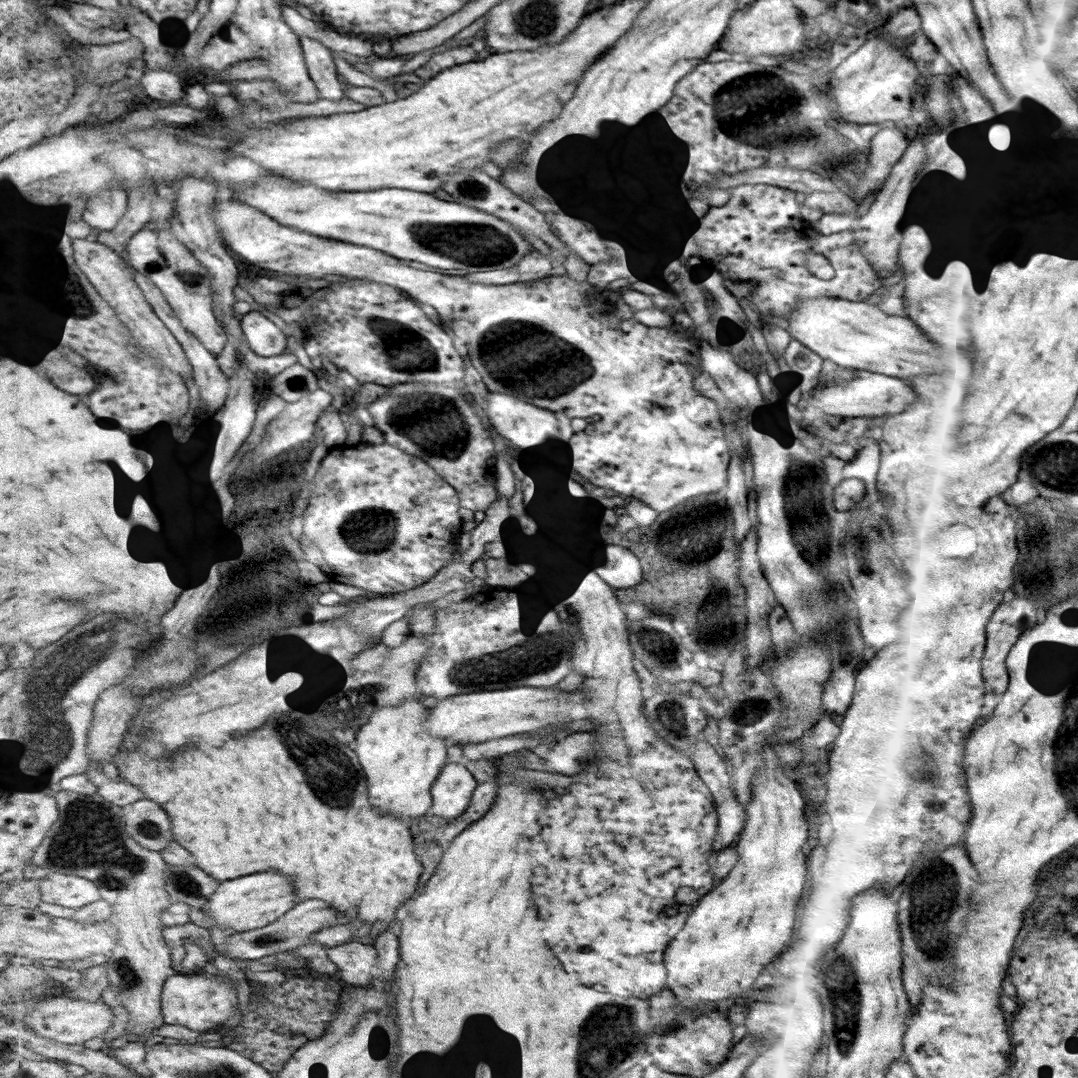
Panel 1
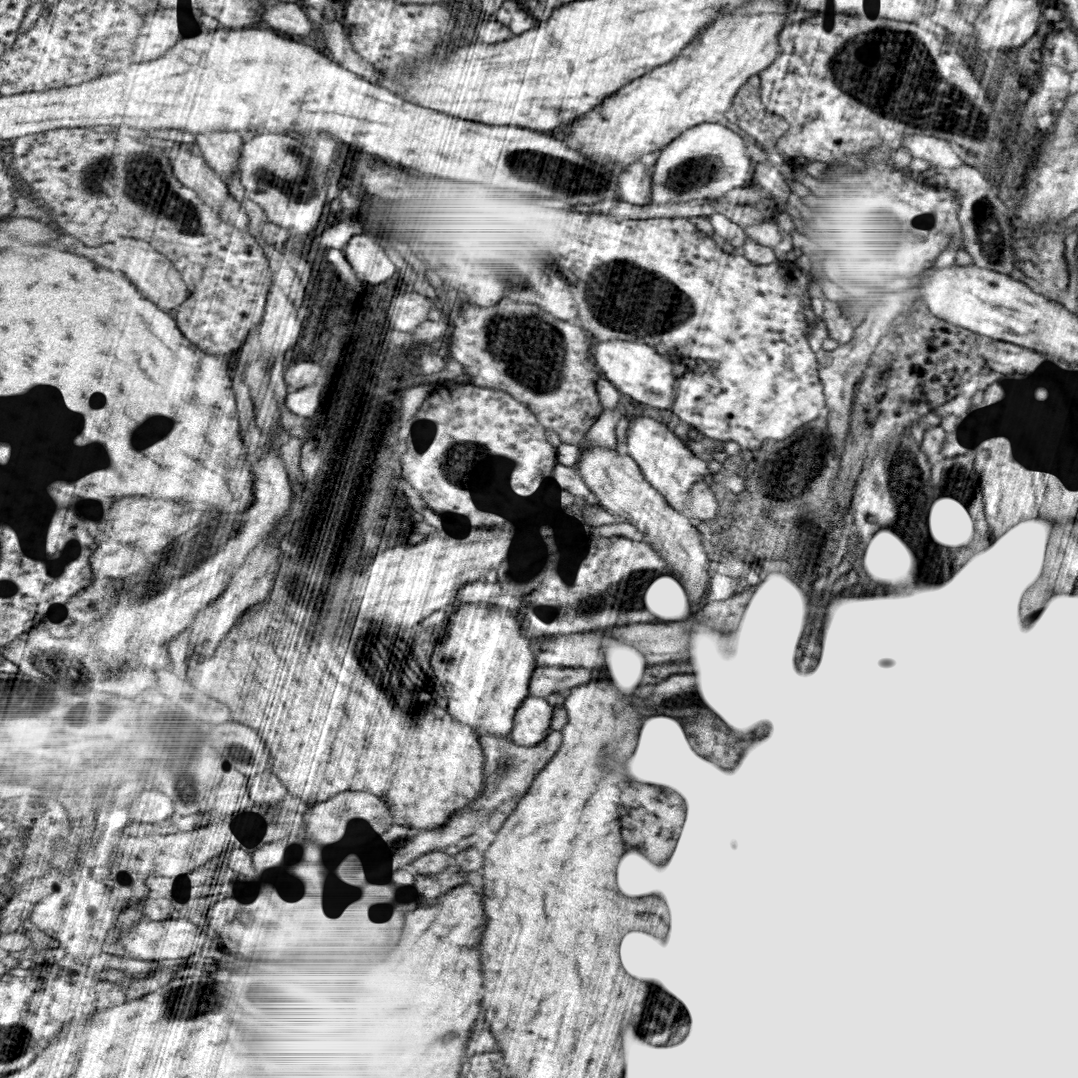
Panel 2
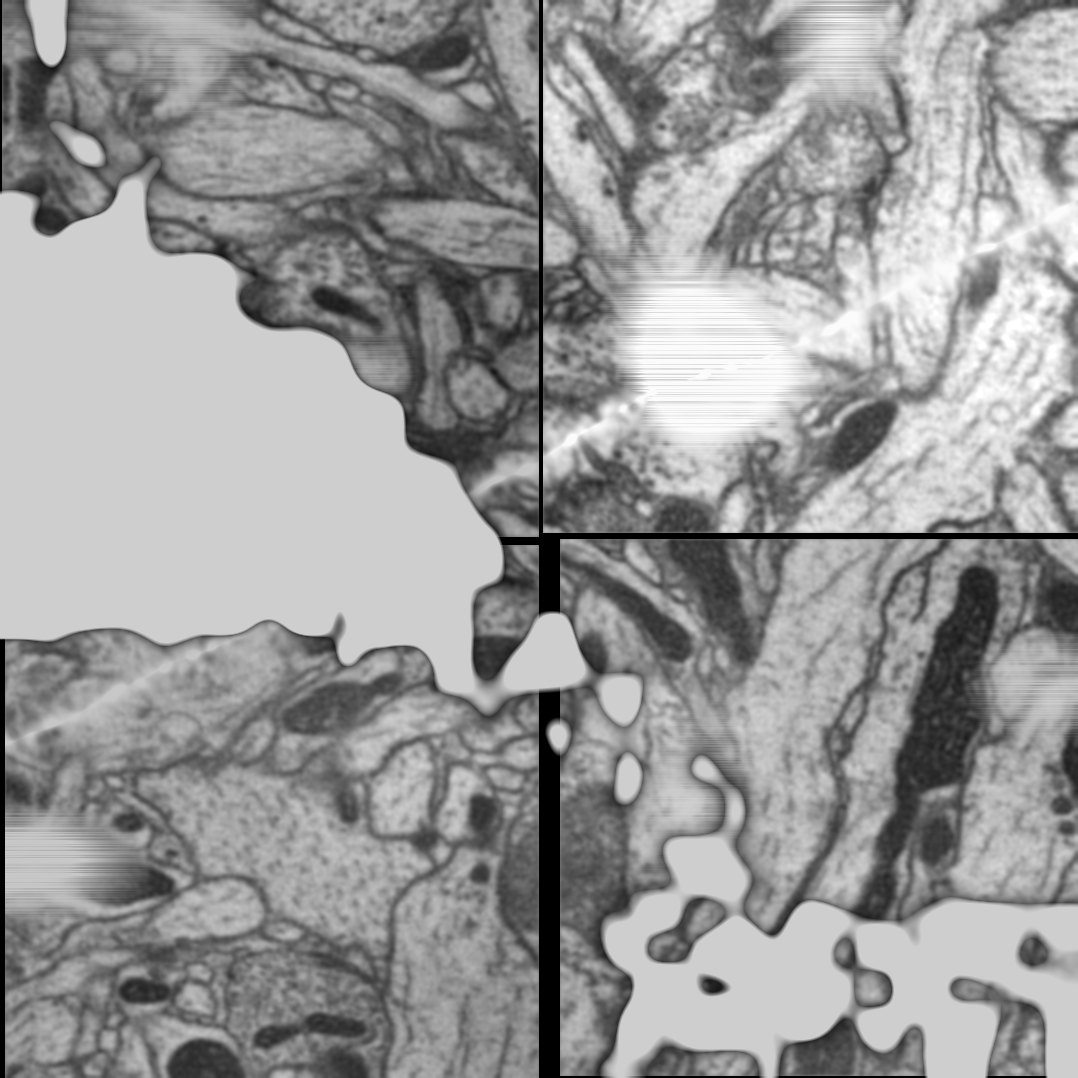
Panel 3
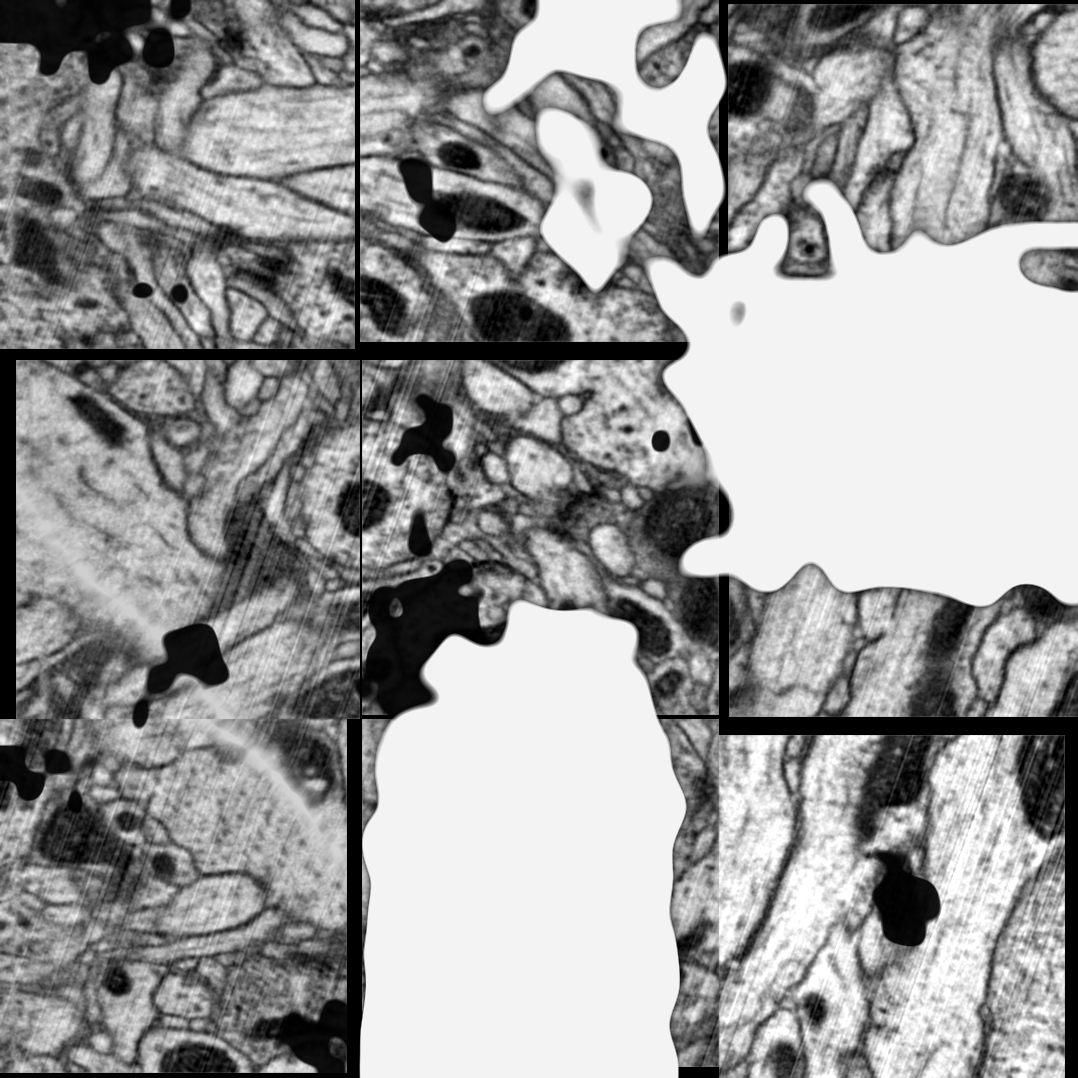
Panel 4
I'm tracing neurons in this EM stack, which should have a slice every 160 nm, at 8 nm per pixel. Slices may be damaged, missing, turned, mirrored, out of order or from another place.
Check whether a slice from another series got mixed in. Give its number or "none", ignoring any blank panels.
none

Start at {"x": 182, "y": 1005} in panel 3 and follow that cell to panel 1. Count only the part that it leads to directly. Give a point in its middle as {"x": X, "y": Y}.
{"x": 200, "y": 1003}

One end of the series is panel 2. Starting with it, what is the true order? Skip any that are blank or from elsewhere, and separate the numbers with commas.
2, 1, 4, 3

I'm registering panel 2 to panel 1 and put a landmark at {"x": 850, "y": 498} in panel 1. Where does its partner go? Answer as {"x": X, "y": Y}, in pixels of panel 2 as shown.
{"x": 939, "y": 452}

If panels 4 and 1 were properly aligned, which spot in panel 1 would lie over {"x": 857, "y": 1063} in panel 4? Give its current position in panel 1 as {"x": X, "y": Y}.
{"x": 879, "y": 1046}

